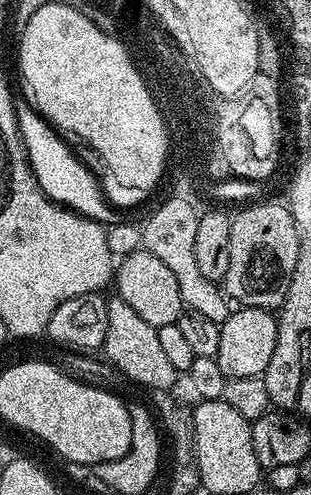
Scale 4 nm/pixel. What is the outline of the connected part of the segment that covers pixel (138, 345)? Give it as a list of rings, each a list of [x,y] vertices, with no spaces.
[[[120,299],[109,301],[107,315],[107,339],[103,346],[104,360],[123,378],[142,385],[145,389],[169,389],[179,380],[179,374],[159,343],[157,328],[147,319],[142,319],[135,310],[127,307],[127,303]]]

